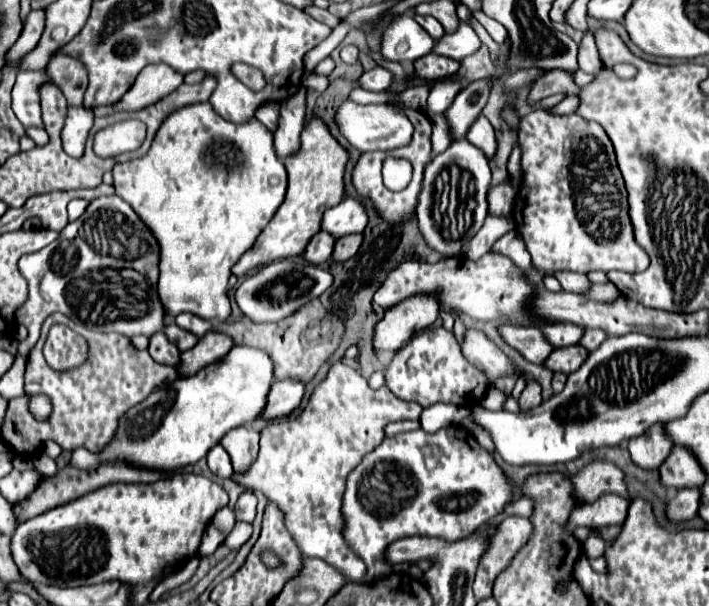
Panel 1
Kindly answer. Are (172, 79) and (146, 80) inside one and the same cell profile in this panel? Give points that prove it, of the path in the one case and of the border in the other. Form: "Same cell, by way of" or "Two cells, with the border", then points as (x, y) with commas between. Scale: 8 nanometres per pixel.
Same cell, by way of (155, 87)

